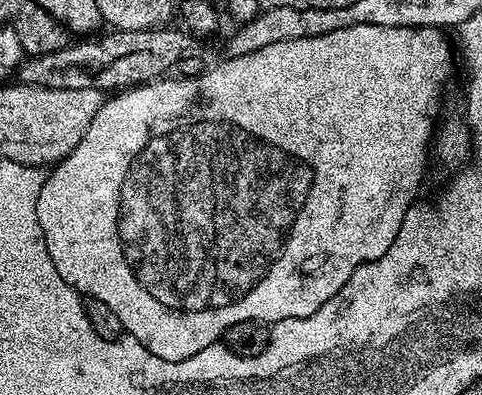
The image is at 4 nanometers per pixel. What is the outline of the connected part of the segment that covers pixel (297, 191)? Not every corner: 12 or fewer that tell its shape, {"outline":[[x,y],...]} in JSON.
{"outline":[[354,25],[105,98],[36,212],[154,357],[394,245],[452,47]]}

